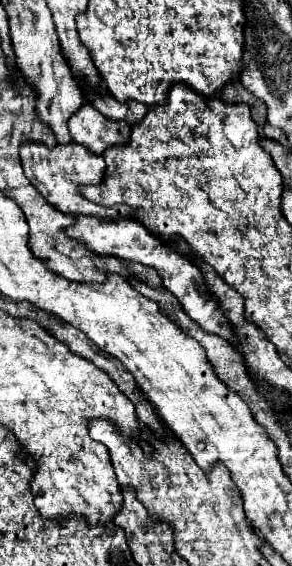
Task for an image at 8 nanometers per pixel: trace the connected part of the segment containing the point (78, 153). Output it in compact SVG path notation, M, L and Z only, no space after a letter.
M23 143L21 145L21 163L23 163L23 169L25 169L25 175L27 175L27 179L31 181L31 185L41 193L41 197L49 203L49 205L53 205L57 211L61 211L61 213L65 213L65 215L87 215L87 217L99 217L99 219L135 219L135 213L133 213L133 209L131 207L127 207L127 205L115 205L115 207L99 207L99 205L95 205L95 203L91 203L91 201L87 201L83 195L81 195L81 191L79 191L79 187L81 185L99 185L101 181L103 181L103 177L105 177L105 161L103 161L103 157L99 157L99 155L93 155L93 153L89 153L83 145L77 145L77 143L71 143L71 145L55 145L53 149L51 147L43 147L43 143Z

